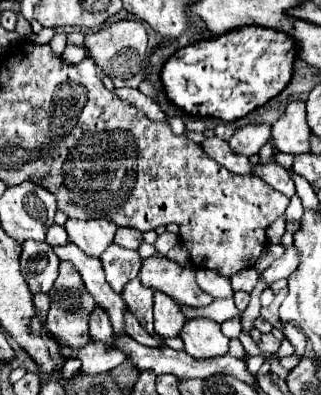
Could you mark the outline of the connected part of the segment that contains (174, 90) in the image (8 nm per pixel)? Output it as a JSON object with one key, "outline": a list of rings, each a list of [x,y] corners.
{"outline":[[[243,26],[181,48],[163,66],[161,80],[169,100],[187,114],[233,122],[275,98],[291,82],[295,60],[297,44],[285,32]]]}

